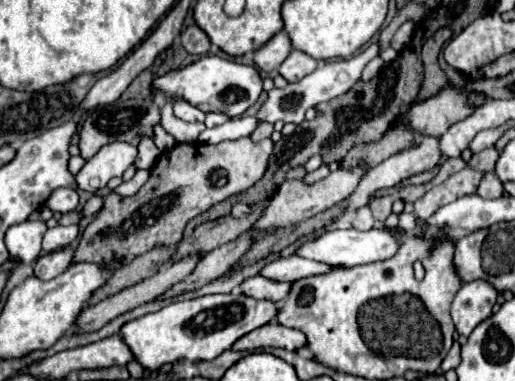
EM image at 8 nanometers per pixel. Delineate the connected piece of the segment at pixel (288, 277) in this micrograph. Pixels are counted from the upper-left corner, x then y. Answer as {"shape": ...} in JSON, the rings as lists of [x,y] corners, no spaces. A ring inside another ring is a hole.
{"shape":[[[298,255],[292,257],[280,257],[268,265],[264,265],[260,269],[258,275],[272,279],[272,281],[294,281],[294,279],[302,279],[302,277],[310,277],[310,275],[318,275],[318,273],[328,273],[332,267],[312,261],[312,259],[304,259]]]}

